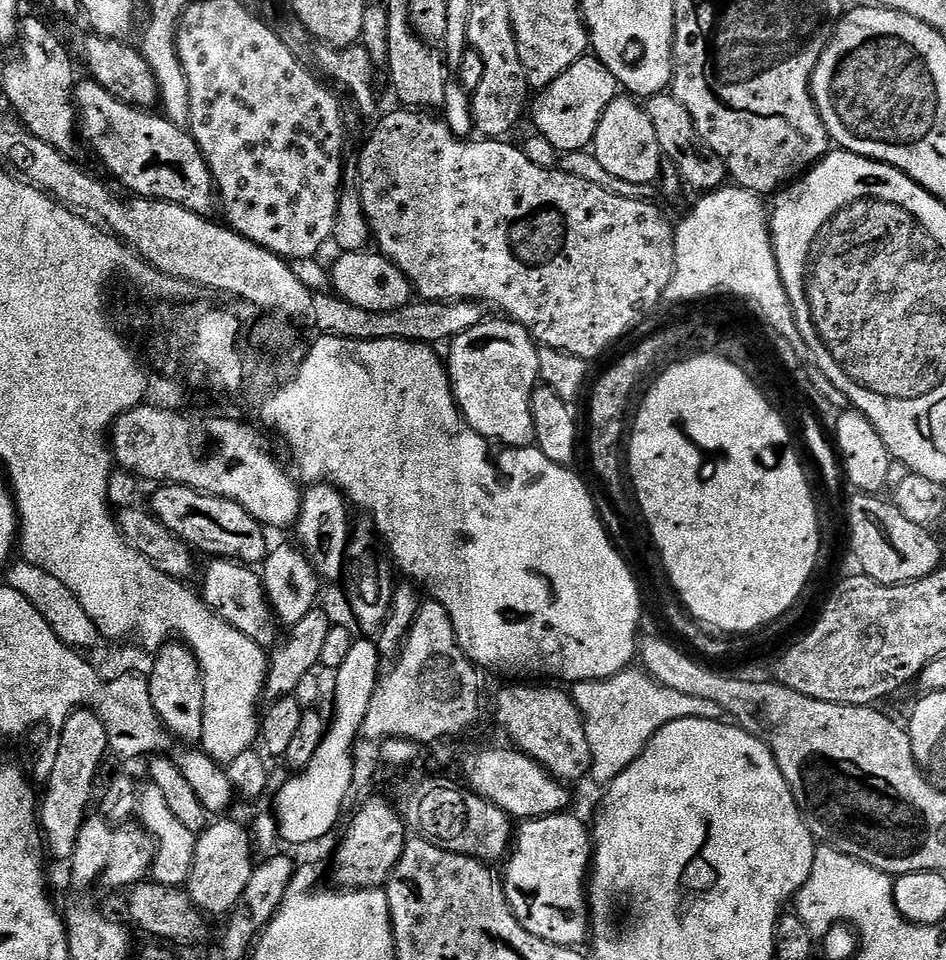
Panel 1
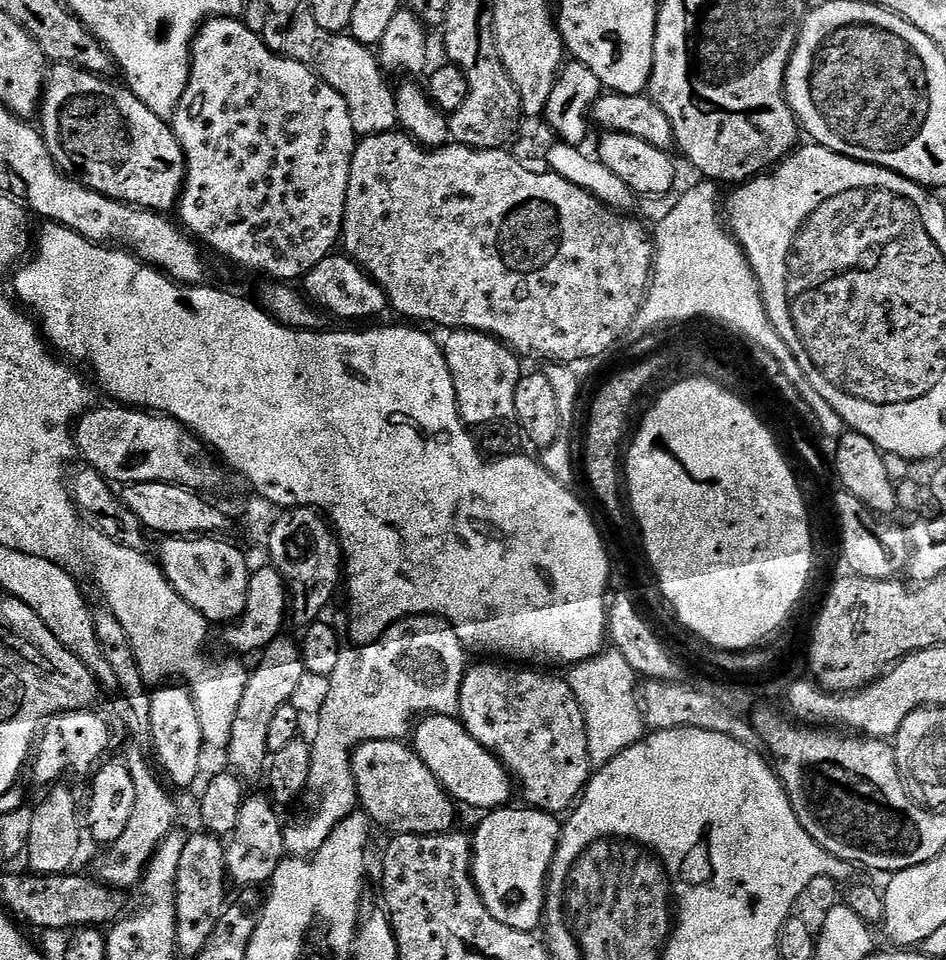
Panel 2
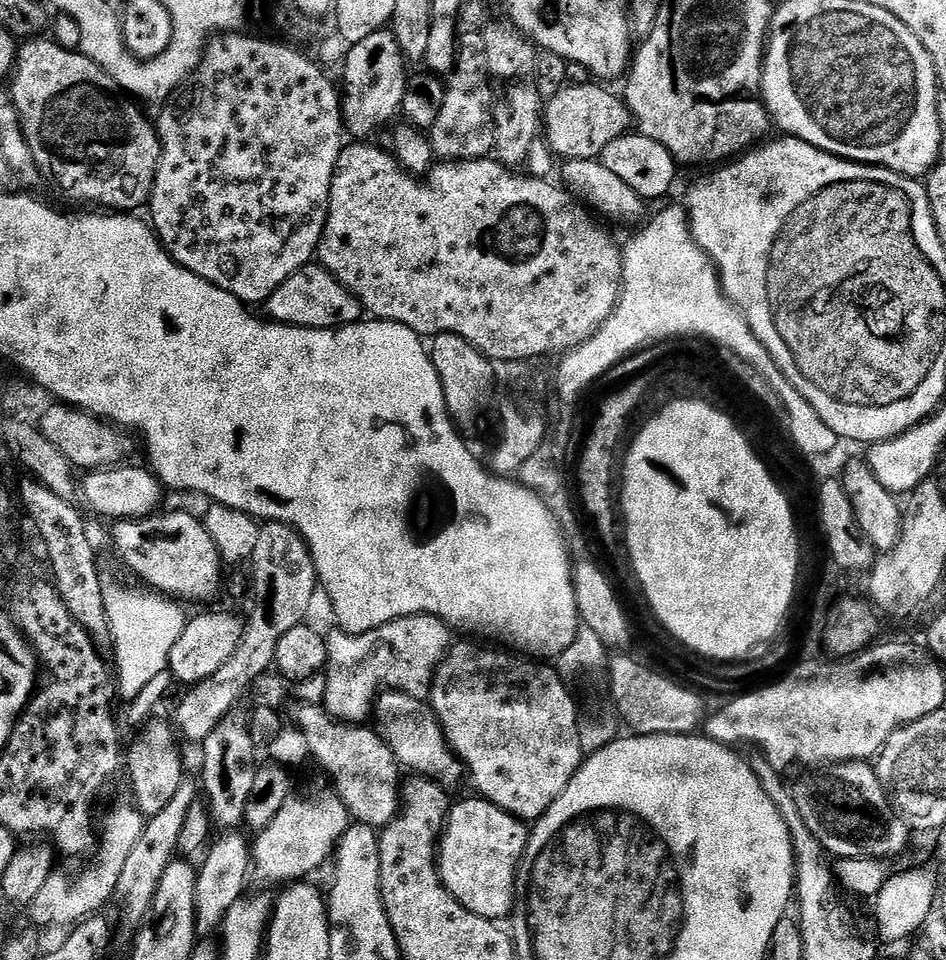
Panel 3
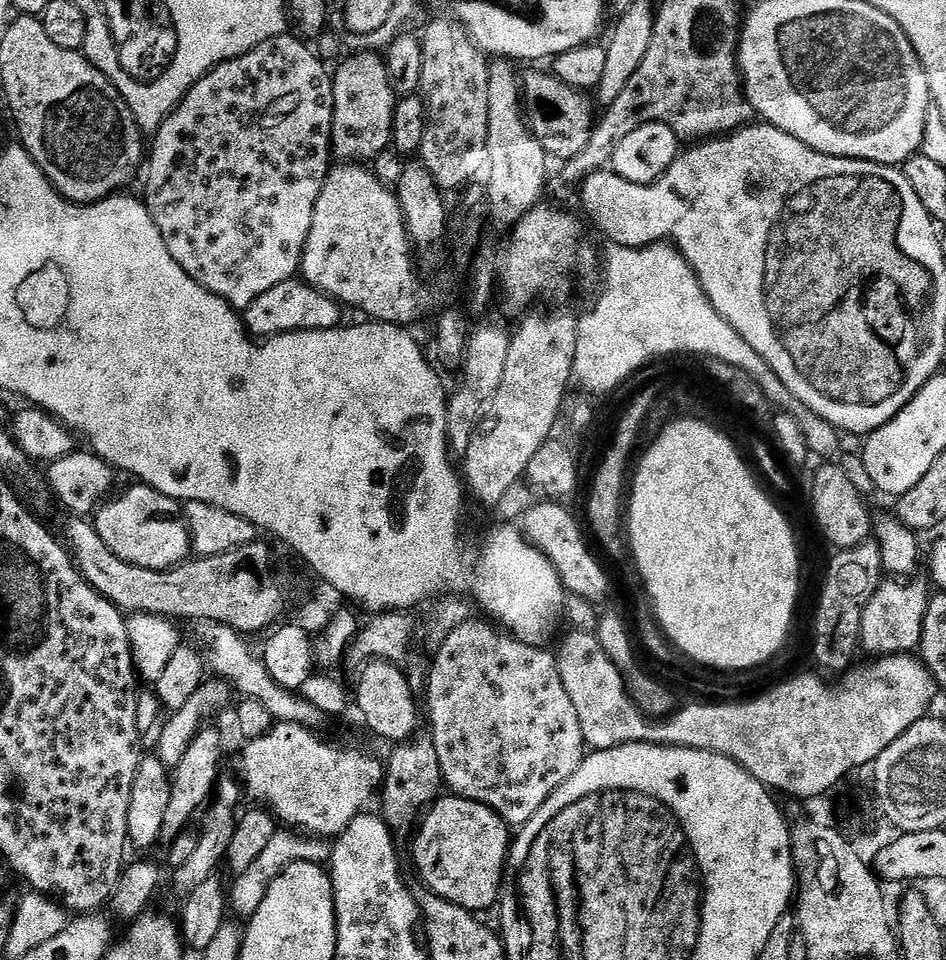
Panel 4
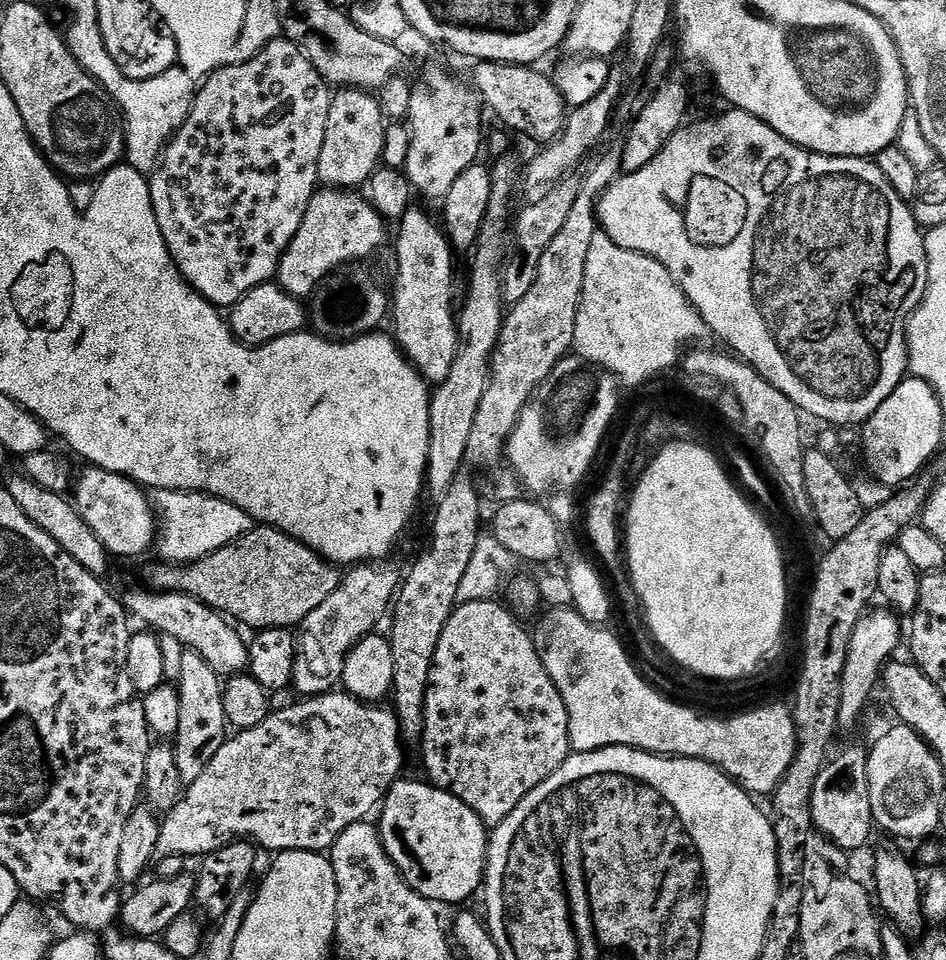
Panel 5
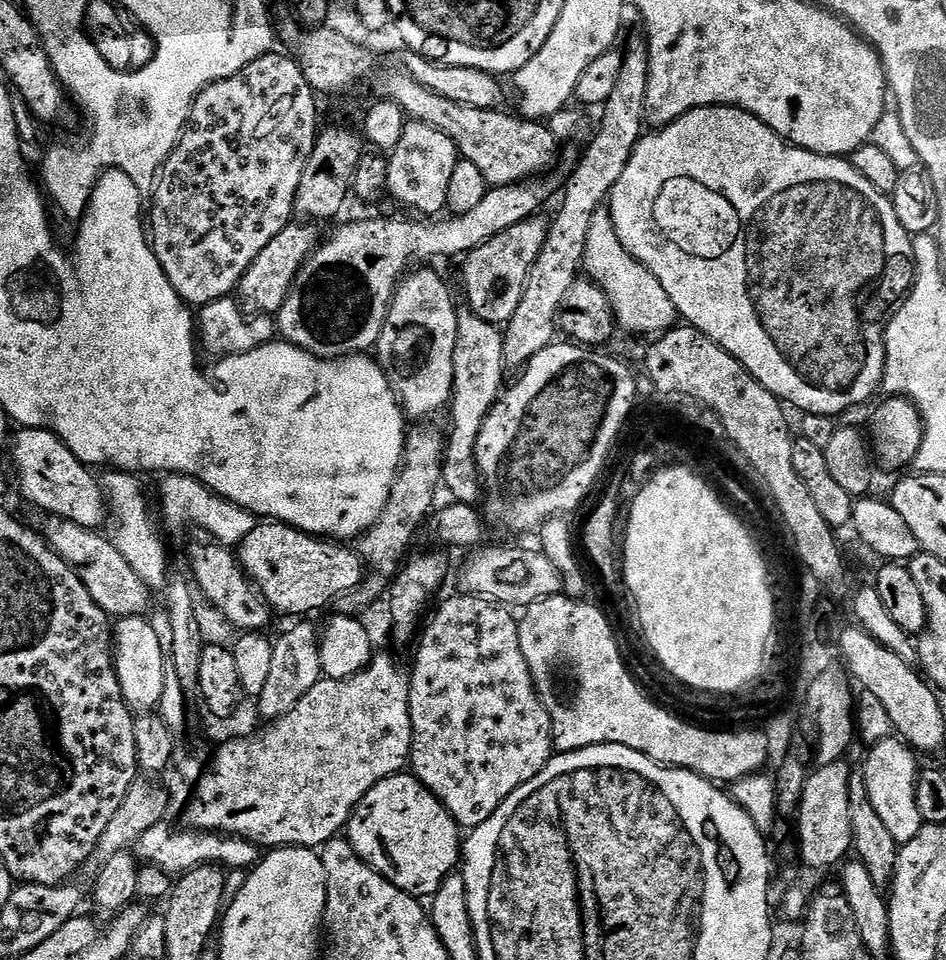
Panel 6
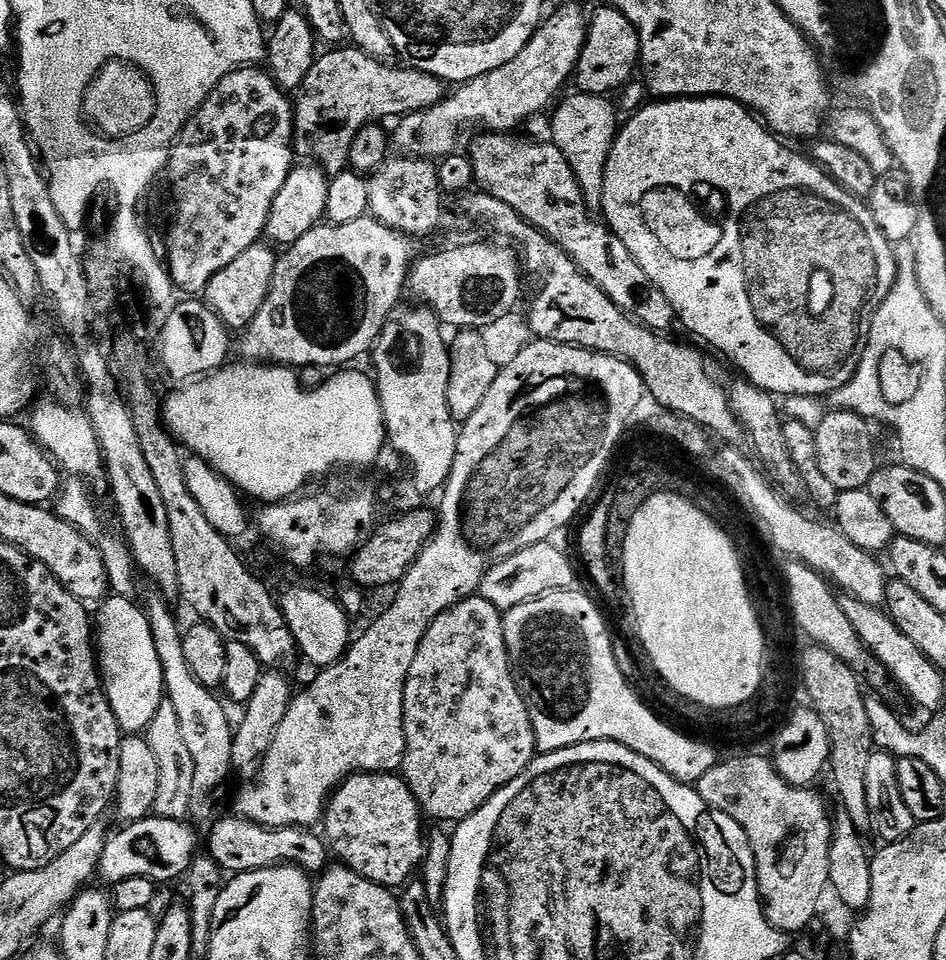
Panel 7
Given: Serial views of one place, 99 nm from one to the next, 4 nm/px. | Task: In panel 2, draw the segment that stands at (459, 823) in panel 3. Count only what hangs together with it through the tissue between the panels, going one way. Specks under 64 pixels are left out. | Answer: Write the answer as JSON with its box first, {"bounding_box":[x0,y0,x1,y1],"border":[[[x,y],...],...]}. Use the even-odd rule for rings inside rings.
{"bounding_box":[471,806,562,933],"border":[[[531,806],[512,807],[485,811],[476,833],[471,833],[472,881],[486,910],[498,922],[519,932],[535,933],[544,919],[548,870],[560,841],[562,824],[553,813]]]}

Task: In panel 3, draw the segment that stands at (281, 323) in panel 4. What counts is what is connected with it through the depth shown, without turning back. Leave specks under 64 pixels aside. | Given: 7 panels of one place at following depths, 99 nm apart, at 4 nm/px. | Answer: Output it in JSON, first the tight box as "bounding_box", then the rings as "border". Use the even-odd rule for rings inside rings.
{"bounding_box":[266,262,366,328],"border":[[[316,262],[308,264],[300,272],[295,272],[278,290],[274,290],[274,294],[270,294],[270,298],[266,301],[267,308],[266,316],[269,321],[290,324],[293,328],[345,328],[347,324],[361,323],[366,312],[359,297],[346,287],[333,272],[329,272],[327,268]]]}

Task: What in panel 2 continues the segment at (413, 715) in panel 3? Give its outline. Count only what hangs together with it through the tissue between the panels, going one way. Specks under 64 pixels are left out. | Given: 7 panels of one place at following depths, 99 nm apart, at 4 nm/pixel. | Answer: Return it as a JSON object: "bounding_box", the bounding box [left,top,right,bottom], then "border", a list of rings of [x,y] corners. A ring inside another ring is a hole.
{"bounding_box":[410,716,514,810],"border":[[[425,716],[415,725],[410,736],[411,747],[426,762],[430,774],[456,801],[457,805],[479,810],[505,807],[512,796],[514,777],[482,742],[465,730],[456,716]]]}

